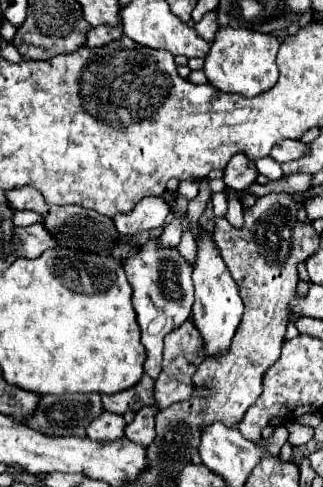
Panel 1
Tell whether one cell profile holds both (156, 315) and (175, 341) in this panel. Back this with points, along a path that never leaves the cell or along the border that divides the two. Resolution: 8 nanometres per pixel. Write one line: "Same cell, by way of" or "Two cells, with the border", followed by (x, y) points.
Two cells, with the border (155, 379), (158, 379), (161, 372), (164, 338), (170, 332), (180, 328), (190, 318)

